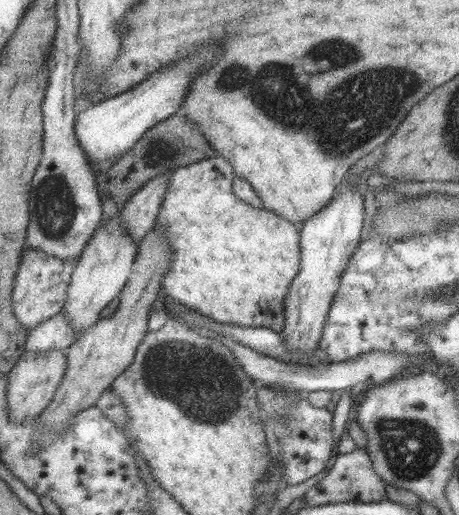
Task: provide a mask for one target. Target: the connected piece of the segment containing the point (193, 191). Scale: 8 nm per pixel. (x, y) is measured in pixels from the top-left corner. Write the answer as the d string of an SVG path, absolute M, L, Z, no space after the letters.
M221 155L172 170L152 226L159 230L163 228L163 236L167 238L173 254L173 262L161 283L162 295L216 323L243 328L265 327L281 332L284 327L284 300L300 267L299 228L265 208L255 208L241 201L232 192L234 176L229 162Z

